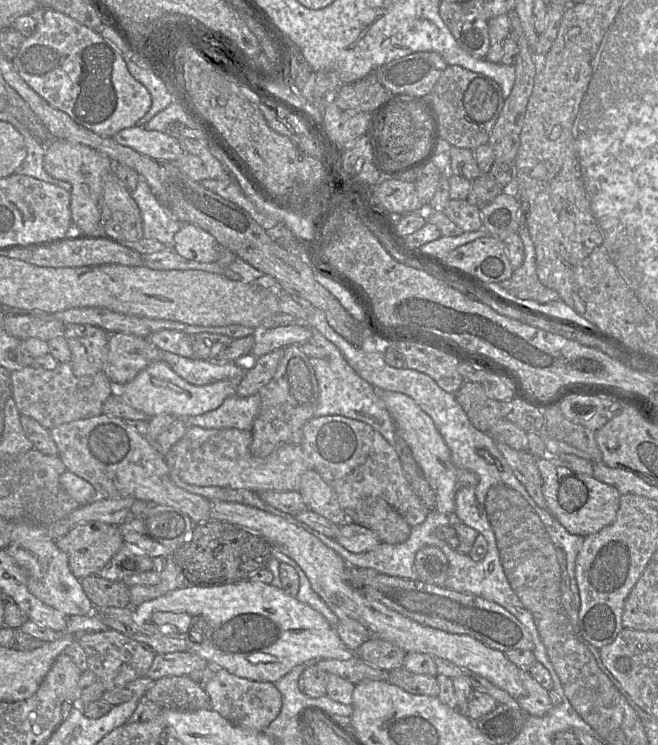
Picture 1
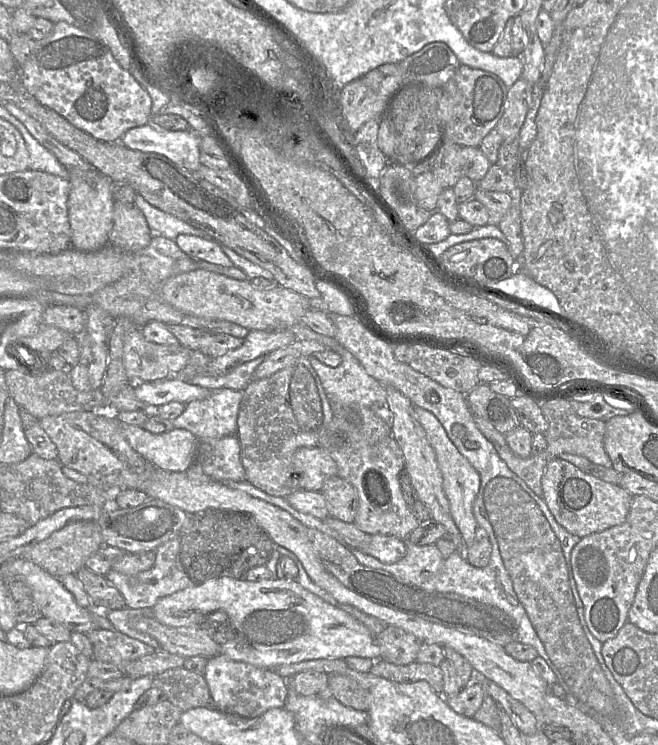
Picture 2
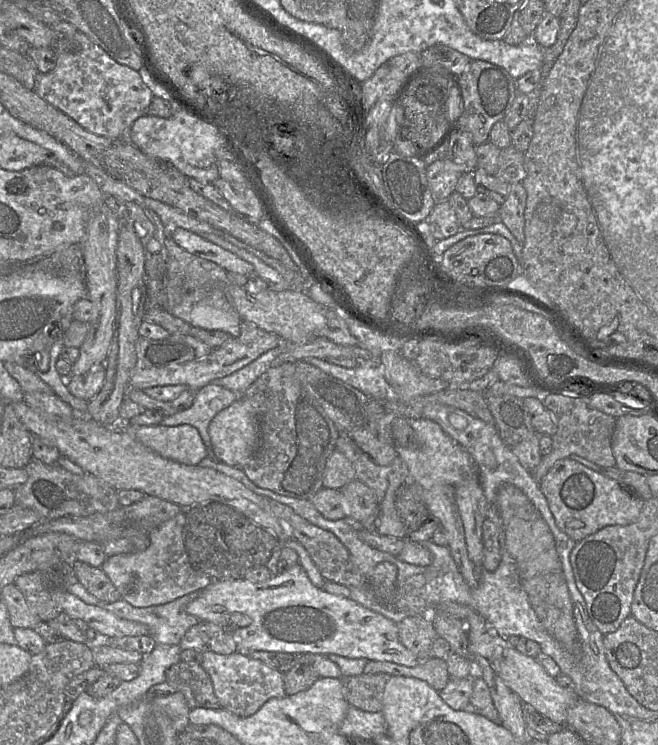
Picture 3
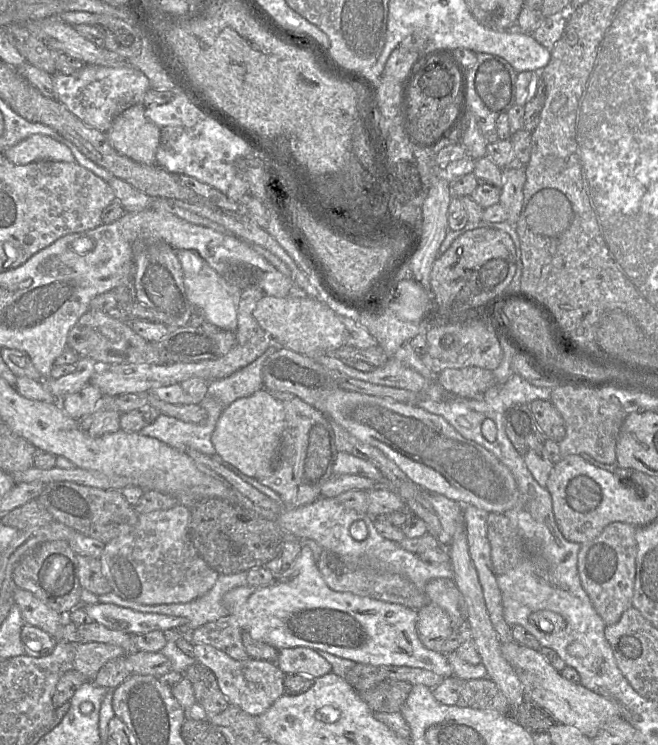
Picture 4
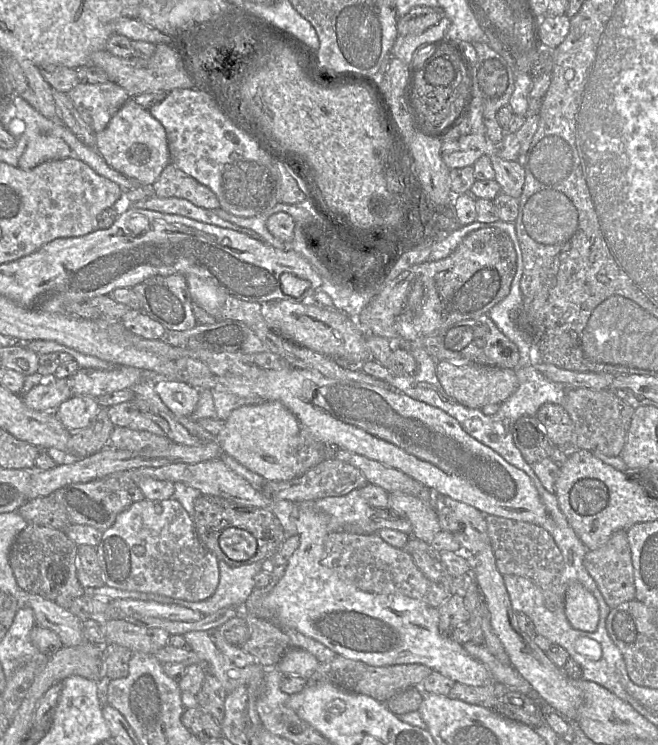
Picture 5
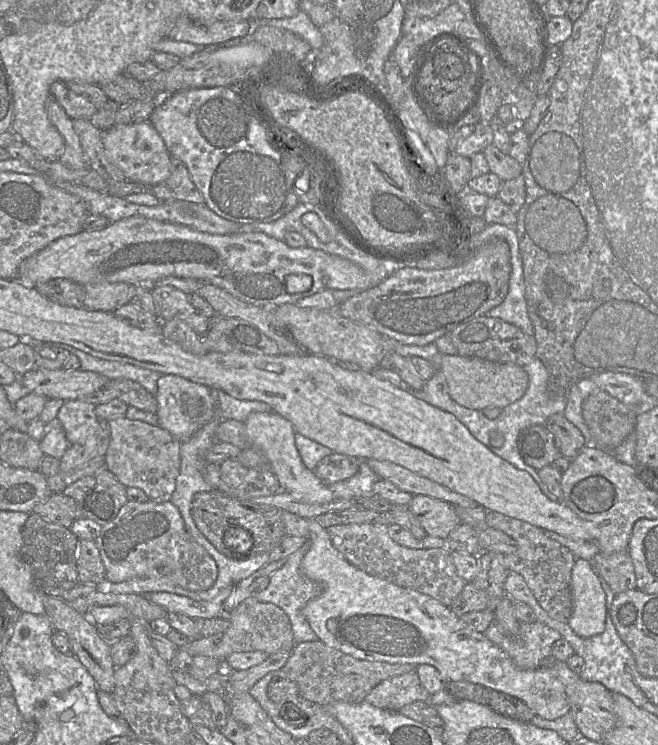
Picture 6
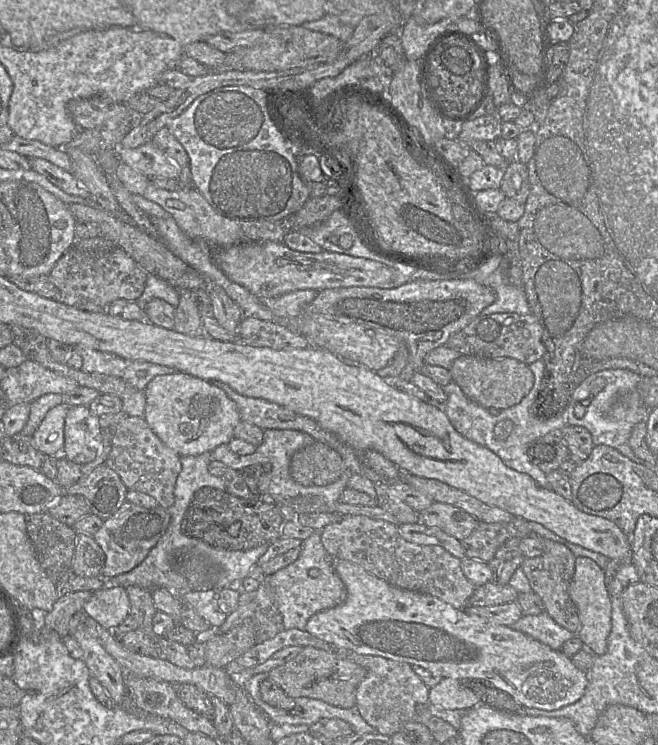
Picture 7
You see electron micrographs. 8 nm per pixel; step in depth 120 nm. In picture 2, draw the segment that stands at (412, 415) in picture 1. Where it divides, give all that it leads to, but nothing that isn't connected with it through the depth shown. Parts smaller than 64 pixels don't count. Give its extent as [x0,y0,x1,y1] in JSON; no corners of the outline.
[415,406,481,554]

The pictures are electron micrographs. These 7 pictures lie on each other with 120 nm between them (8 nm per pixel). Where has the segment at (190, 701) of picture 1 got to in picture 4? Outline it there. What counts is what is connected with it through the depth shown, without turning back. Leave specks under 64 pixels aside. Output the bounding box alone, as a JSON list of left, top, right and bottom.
[183,662,228,718]

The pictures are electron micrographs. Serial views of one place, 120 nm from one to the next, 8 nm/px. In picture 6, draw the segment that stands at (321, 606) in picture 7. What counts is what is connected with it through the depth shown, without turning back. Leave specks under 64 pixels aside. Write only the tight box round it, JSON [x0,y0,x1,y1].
[252,538,322,644]

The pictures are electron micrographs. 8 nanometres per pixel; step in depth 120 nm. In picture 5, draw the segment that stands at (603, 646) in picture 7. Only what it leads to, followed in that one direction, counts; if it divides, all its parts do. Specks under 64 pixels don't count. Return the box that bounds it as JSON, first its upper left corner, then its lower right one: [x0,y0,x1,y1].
[565,582,600,632]

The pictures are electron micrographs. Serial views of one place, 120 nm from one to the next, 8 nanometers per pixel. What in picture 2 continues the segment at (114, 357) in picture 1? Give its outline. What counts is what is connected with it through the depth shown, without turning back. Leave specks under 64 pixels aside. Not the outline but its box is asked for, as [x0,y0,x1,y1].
[124,328,200,384]

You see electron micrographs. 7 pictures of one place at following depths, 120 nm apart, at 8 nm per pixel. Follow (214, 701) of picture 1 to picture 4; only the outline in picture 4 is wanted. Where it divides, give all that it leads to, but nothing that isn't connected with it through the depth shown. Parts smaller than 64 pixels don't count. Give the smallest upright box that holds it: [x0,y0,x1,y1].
[194,644,286,717]

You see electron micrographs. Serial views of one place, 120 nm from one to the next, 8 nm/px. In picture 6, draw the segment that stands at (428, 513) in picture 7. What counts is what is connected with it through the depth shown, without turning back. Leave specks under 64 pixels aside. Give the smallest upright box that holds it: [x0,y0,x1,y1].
[408,495,461,539]

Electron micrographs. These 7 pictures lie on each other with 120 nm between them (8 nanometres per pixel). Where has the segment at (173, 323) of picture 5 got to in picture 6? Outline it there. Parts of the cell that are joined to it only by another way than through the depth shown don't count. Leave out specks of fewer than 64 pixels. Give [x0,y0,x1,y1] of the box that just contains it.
[151,286,210,335]

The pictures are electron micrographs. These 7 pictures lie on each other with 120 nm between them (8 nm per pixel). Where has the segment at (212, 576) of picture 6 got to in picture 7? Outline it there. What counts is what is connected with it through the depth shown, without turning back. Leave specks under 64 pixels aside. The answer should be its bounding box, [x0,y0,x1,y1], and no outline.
[93,500,170,578]

